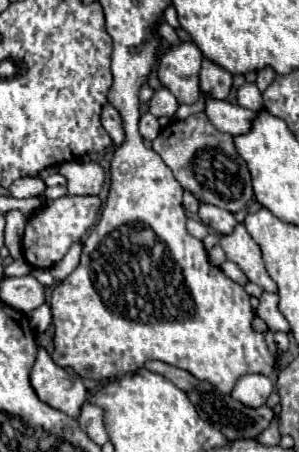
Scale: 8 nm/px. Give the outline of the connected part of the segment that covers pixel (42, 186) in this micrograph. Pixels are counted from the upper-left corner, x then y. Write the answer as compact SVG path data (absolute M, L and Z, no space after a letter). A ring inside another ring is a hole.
M40 176L34 178L20 178L16 180L16 198L32 198L42 196L46 190L46 182Z

